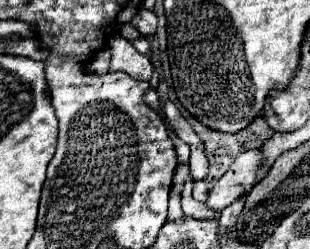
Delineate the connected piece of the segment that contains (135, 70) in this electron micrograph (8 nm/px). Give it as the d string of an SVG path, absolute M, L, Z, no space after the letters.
M120 34L112 38L112 60L108 72L126 72L134 80L150 80L152 64L144 54L138 54L132 42L122 38Z

